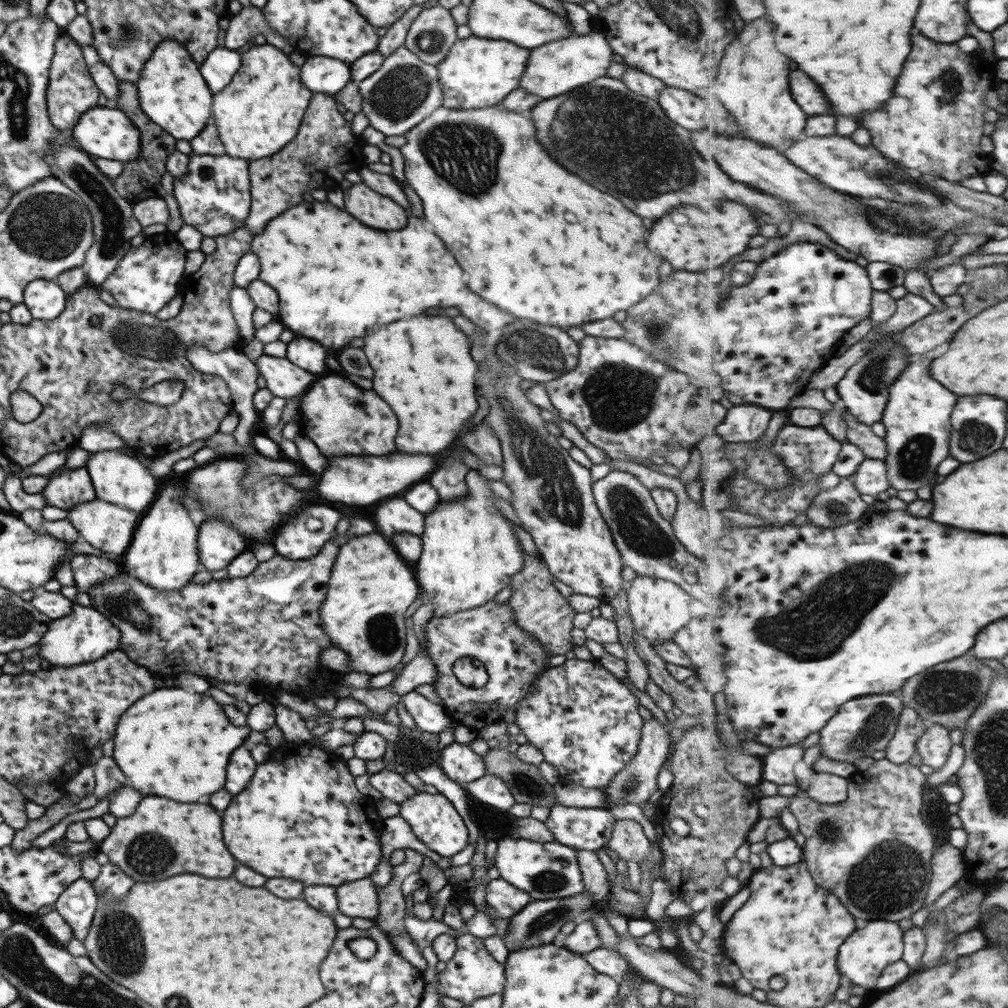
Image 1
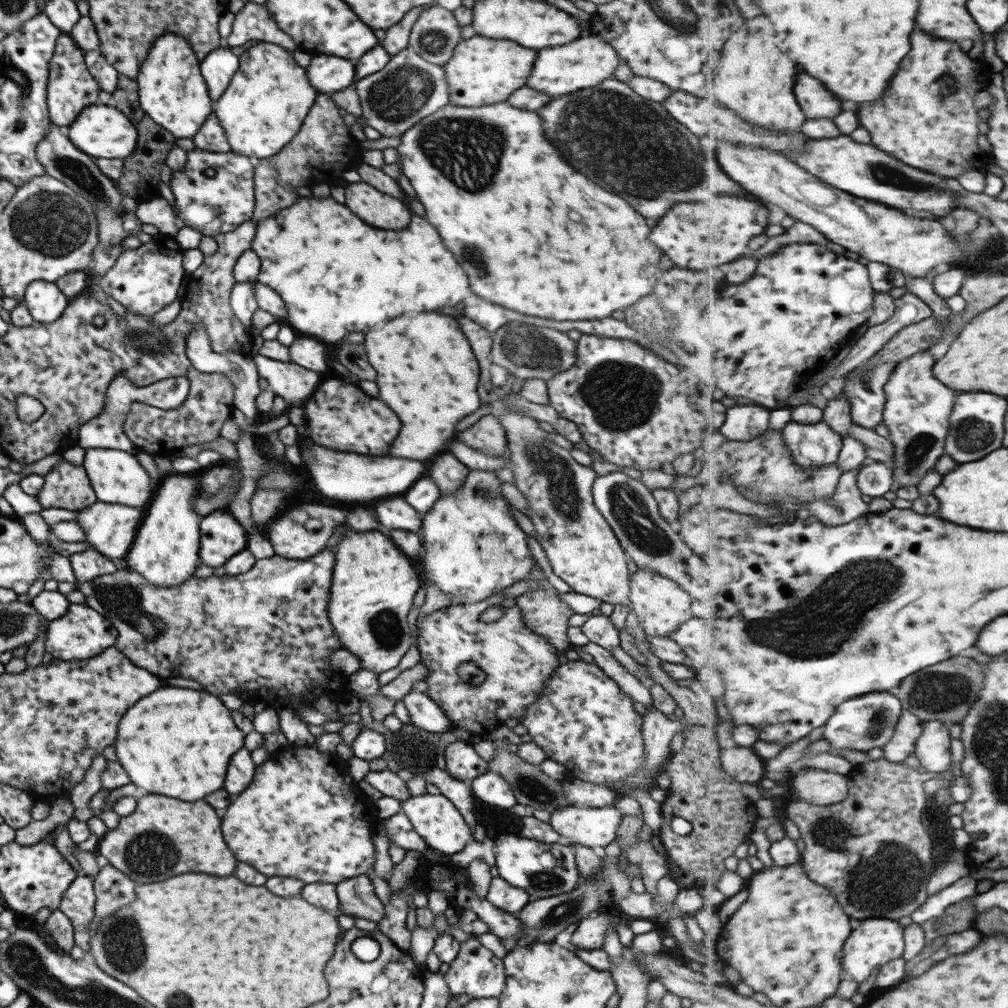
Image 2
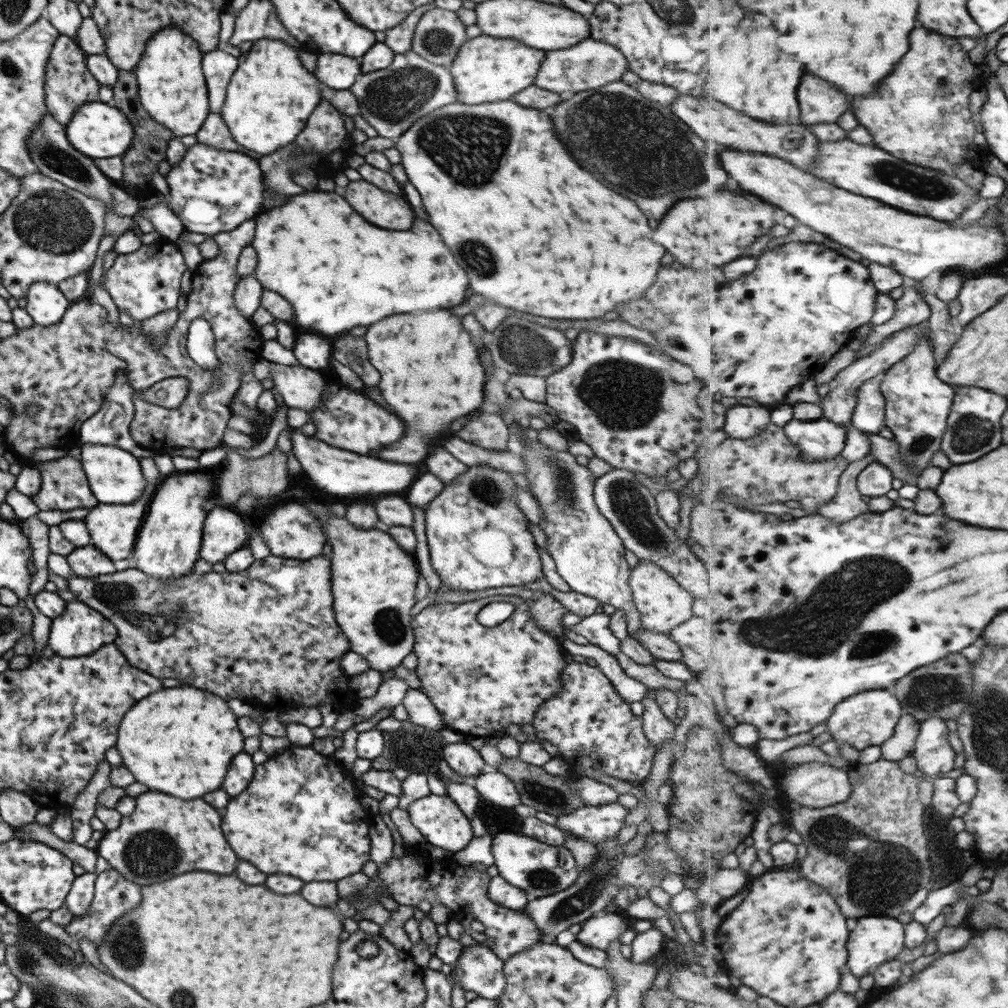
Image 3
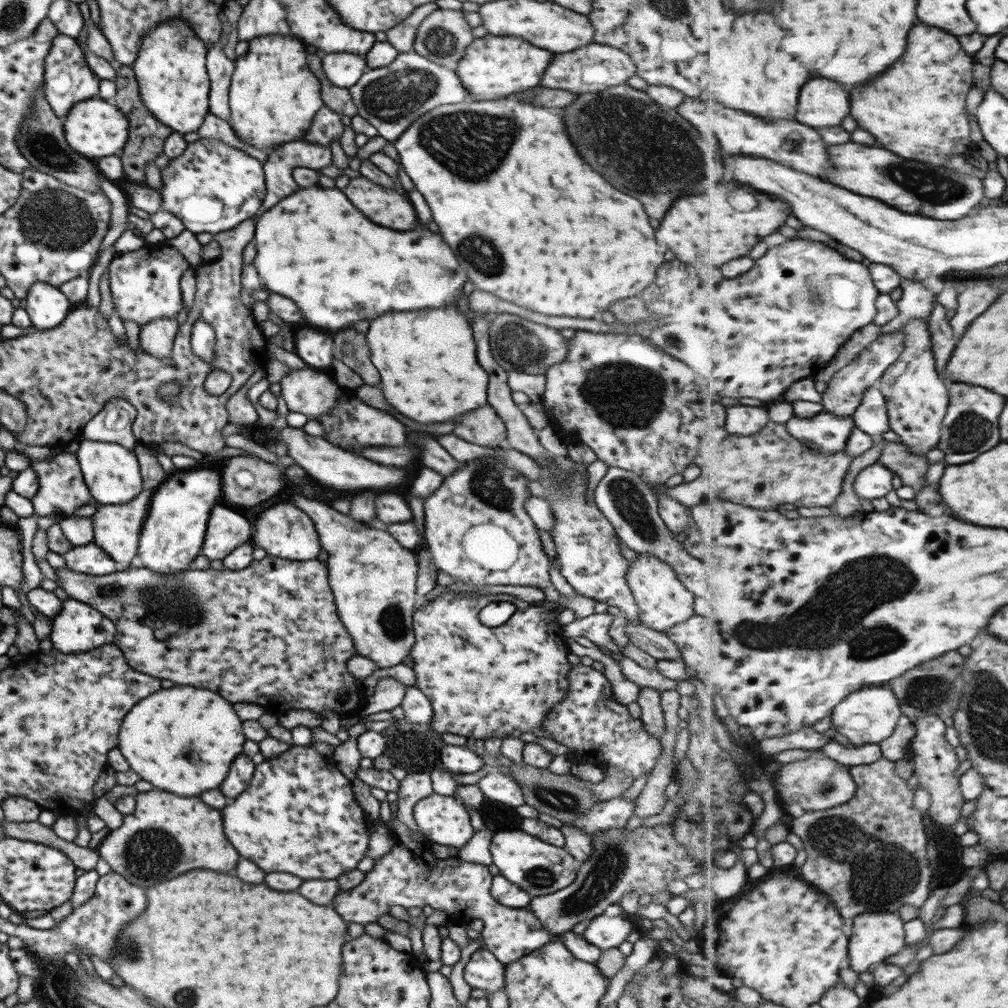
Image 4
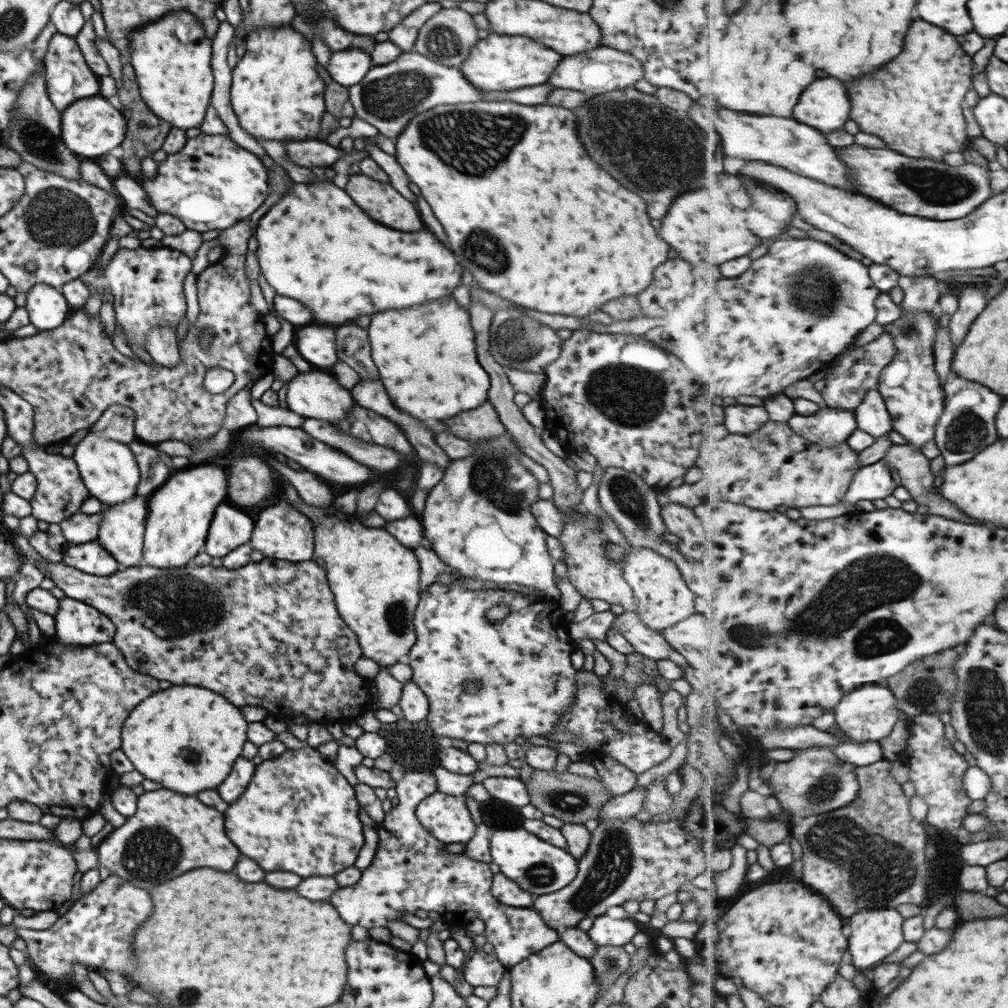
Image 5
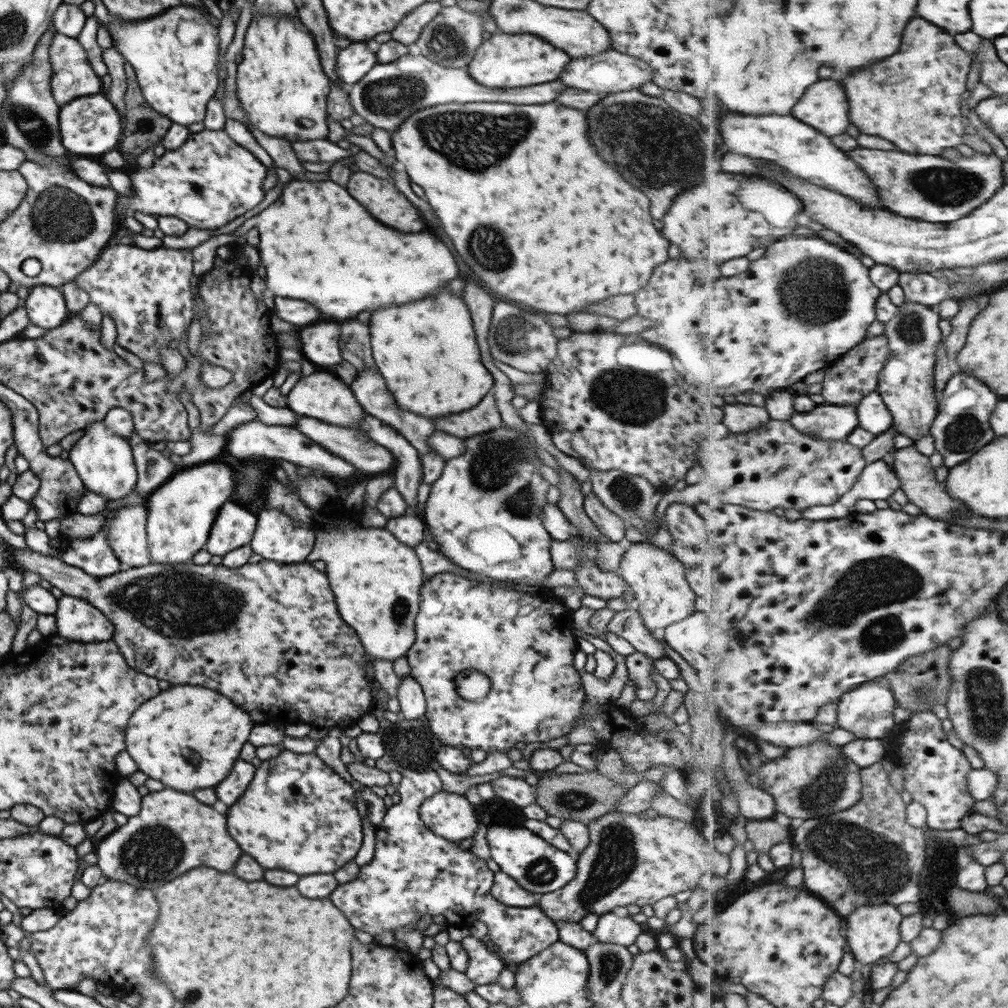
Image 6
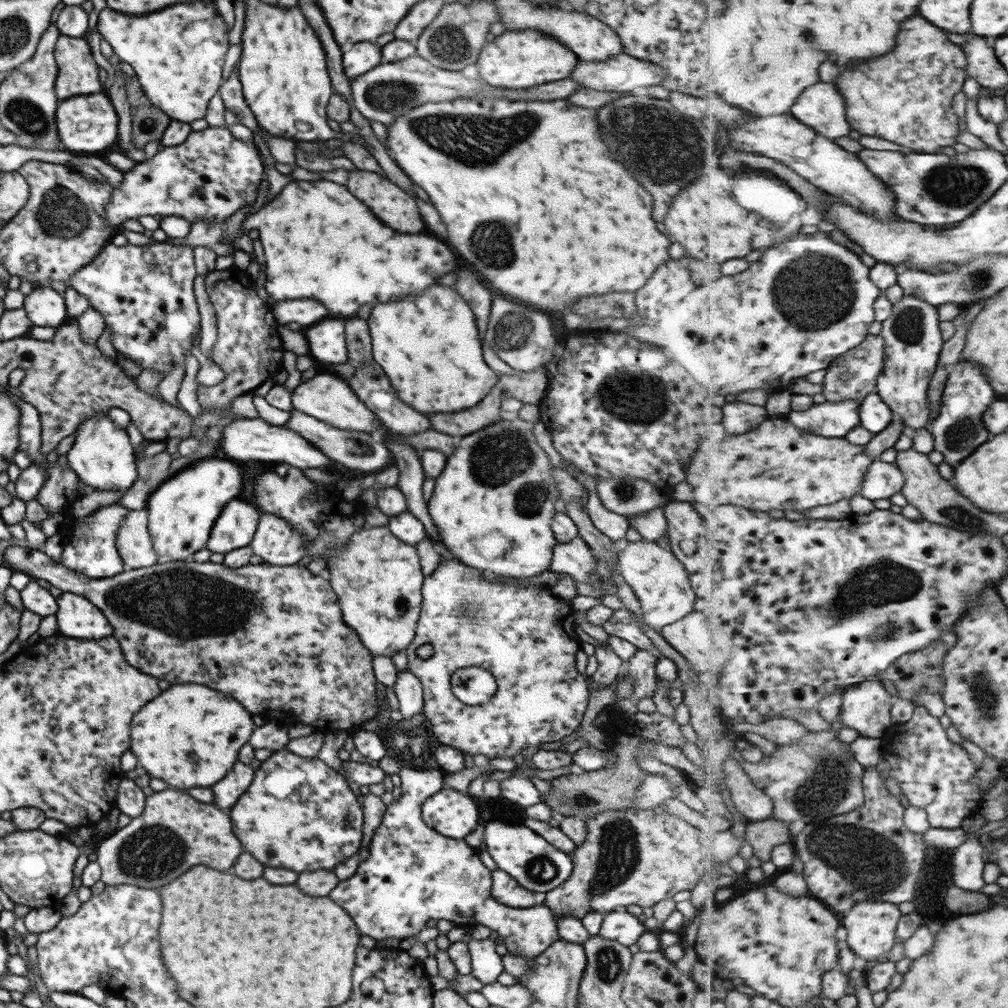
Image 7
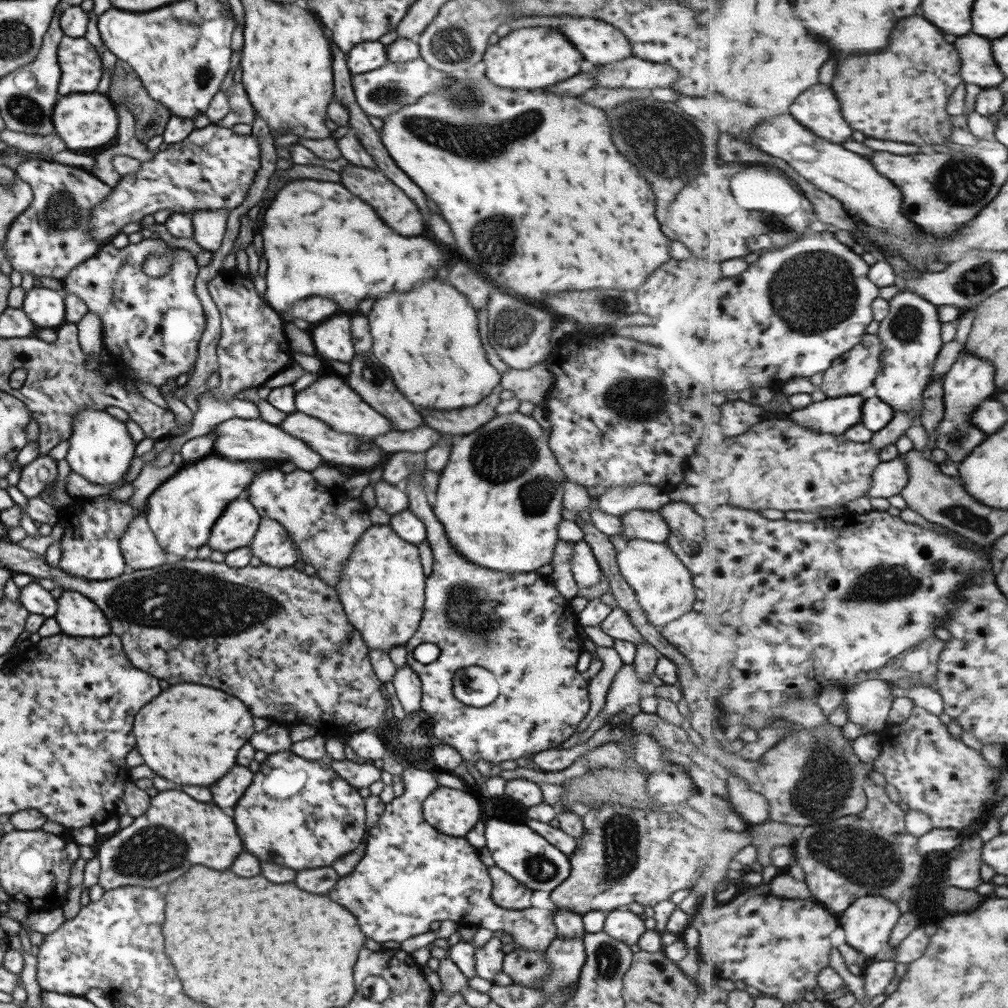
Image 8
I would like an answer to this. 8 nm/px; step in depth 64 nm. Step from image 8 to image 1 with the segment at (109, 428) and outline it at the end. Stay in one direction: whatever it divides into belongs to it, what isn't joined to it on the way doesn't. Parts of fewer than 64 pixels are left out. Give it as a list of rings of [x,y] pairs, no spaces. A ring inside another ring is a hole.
[[[116,449],[90,453],[85,467],[90,473],[96,498],[104,502],[144,514],[157,497],[156,478],[132,452]]]

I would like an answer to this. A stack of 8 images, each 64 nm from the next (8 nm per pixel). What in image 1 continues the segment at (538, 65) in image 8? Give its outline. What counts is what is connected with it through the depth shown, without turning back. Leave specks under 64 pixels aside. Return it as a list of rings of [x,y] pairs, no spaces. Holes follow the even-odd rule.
[[[469,36],[458,39],[448,51],[448,56],[436,66],[439,72],[439,83],[443,90],[442,108],[450,109],[478,109],[486,106],[495,106],[509,95],[509,92],[518,88],[520,76],[526,70],[531,49],[520,48],[509,40],[492,40],[479,36]]]

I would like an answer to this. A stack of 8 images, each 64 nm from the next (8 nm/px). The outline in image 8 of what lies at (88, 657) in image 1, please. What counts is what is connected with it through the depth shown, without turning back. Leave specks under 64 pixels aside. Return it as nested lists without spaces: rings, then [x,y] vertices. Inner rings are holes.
[[[64,590],[57,601],[57,612],[53,617],[61,628],[61,632],[68,636],[101,637],[111,633],[111,627],[100,607],[96,606],[90,598],[80,592]]]

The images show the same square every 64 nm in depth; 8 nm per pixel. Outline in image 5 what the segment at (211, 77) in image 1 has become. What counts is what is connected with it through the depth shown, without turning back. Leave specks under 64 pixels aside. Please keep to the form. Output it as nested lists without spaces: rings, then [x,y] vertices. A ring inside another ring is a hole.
[[[228,21],[219,22],[219,32],[213,36],[212,74],[214,75],[214,88],[211,96],[212,106],[218,112],[220,120],[226,124],[228,137],[240,148],[245,148],[251,154],[262,158],[266,153],[264,147],[256,142],[236,120],[231,107],[231,80],[233,69],[228,64],[228,43],[234,34],[234,26]]]

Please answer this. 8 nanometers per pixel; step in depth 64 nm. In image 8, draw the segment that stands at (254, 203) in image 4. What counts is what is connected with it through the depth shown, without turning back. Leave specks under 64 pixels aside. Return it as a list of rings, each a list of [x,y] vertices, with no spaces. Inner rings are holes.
[[[219,125],[195,129],[183,143],[170,144],[165,150],[156,151],[154,158],[142,163],[136,173],[120,178],[110,194],[91,210],[88,230],[98,243],[107,244],[111,243],[127,224],[141,223],[144,216],[154,214],[158,210],[170,209],[172,213],[190,216],[195,210],[213,211],[221,208],[234,210],[246,200],[250,185],[254,182],[260,167],[260,144],[252,133],[250,136],[238,136],[231,132],[231,128]]]

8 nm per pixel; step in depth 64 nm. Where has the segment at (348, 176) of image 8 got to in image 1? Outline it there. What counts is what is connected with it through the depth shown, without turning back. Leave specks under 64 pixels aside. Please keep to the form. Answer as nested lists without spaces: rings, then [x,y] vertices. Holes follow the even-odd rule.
[[[364,183],[344,185],[344,200],[346,210],[362,220],[362,224],[370,224],[372,228],[382,230],[398,230],[404,228],[408,222],[406,210],[400,204],[394,204],[394,200],[380,196],[378,192],[370,190]]]

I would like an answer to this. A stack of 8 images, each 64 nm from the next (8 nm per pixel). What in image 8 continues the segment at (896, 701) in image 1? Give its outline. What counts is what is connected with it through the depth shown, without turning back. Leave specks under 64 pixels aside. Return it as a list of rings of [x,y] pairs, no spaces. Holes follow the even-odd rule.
[[[864,679],[846,691],[850,705],[850,722],[862,724],[868,735],[880,734],[890,727],[890,712],[897,694],[890,681]]]

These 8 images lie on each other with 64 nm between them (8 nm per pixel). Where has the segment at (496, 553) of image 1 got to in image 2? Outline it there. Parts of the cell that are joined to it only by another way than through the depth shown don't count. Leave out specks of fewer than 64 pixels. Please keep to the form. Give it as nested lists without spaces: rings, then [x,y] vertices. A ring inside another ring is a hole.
[[[472,470],[466,475],[464,484],[453,493],[448,493],[447,495],[440,495],[440,498],[436,502],[434,502],[433,507],[422,514],[423,519],[421,526],[424,531],[424,540],[426,547],[426,555],[423,558],[422,566],[419,567],[419,570],[427,576],[427,580],[424,580],[422,583],[426,581],[432,581],[432,586],[438,586],[438,590],[446,596],[451,597],[451,601],[449,606],[464,606],[464,605],[472,605],[476,604],[476,602],[482,602],[482,600],[486,600],[486,598],[490,598],[501,592],[503,589],[508,589],[514,583],[525,580],[527,576],[533,571],[533,568],[537,566],[536,560],[528,547],[528,535],[520,529],[518,523],[514,519],[512,512],[510,511],[509,502],[507,498],[502,495],[502,482],[494,471],[479,471]]]

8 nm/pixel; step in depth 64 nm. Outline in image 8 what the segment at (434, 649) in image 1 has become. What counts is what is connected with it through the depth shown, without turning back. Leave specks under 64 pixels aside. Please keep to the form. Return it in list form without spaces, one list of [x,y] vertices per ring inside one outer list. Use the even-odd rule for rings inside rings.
[[[413,470],[401,487],[407,494],[407,509],[411,510],[427,528],[427,541],[434,556],[433,571],[426,577],[422,621],[419,629],[406,644],[407,665],[417,672],[421,680],[421,710],[424,710],[434,724],[432,734],[439,742],[455,748],[465,762],[475,764],[487,760],[493,765],[507,760],[518,760],[534,756],[548,749],[558,749],[575,734],[580,722],[590,708],[589,681],[576,669],[578,657],[584,652],[584,638],[579,636],[576,626],[578,615],[570,601],[554,588],[551,578],[540,576],[536,571],[512,573],[490,570],[474,564],[460,554],[448,540],[441,522],[428,503],[425,485],[421,481],[424,470]],[[498,630],[498,642],[490,642],[490,634]],[[433,642],[440,648],[438,659],[432,664],[420,664],[414,659],[416,646]],[[467,666],[482,666],[494,672],[499,686],[496,700],[480,708],[460,702],[453,693],[453,676],[457,670]]]

